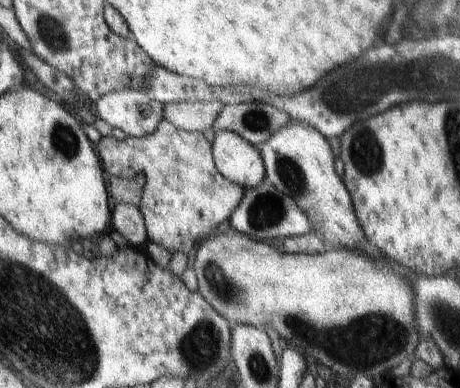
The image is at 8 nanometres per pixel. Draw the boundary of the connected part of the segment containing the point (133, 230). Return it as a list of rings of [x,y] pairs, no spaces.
[[[117,203],[110,216],[110,229],[118,232],[132,247],[141,248],[148,243],[148,235],[138,208]]]

